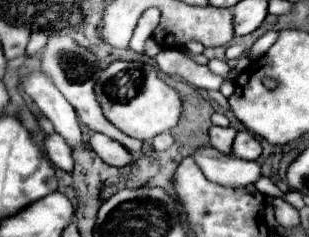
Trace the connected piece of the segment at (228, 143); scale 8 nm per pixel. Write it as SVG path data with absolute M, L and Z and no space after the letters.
M212 126L210 128L210 144L224 154L232 154L234 138L236 138L236 128L232 128L232 126L228 126L228 128Z

